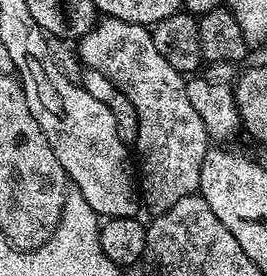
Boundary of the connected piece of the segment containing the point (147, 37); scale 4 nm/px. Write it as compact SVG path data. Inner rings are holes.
M101 17L86 35L81 36L75 50L77 59L88 70L103 73L103 77L112 81L125 94L127 101L131 101L133 112L137 115L135 159L139 164L139 191L143 196L144 206L146 203L150 212L160 213L171 209L171 205L175 205L175 201L180 198L198 194L199 169L203 165L203 157L211 149L211 140L199 113L195 113L191 100L187 98L186 76L171 69L159 49L155 49L152 30L144 23L128 23L122 19Z

